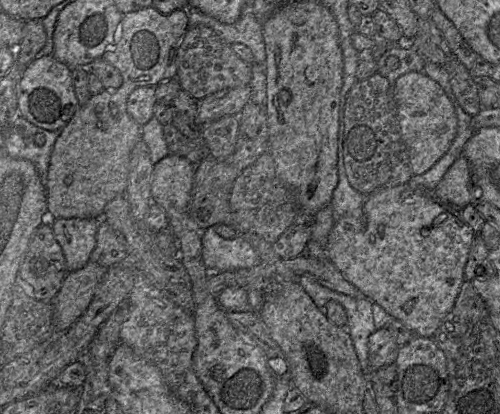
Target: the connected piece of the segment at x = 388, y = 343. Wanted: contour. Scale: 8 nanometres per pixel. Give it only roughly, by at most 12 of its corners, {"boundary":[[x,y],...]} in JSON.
{"boundary":[[388,327],[369,338],[369,366],[396,363],[399,346]]}

